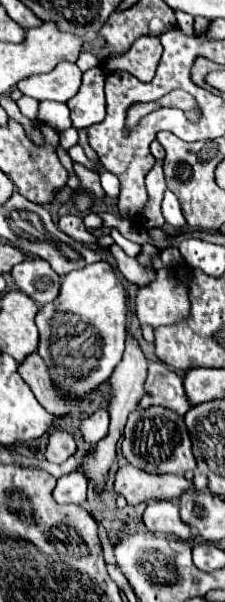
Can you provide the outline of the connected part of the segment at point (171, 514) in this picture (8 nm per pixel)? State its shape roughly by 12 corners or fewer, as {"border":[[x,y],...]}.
{"border":[[171,500],[149,502],[143,514],[147,530],[189,538]]}

